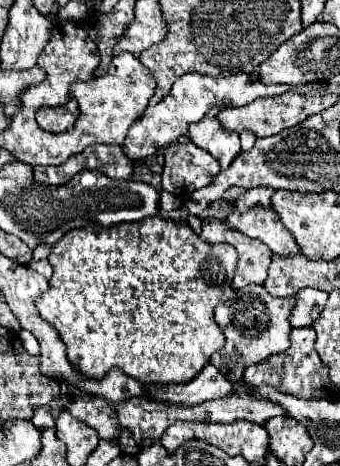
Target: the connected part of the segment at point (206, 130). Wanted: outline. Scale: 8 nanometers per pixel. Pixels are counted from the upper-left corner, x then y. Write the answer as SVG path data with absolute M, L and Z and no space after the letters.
M211 110L201 122L197 122L197 126L189 130L189 138L195 146L207 150L221 164L221 170L227 170L241 152L239 136L217 126L217 110Z

